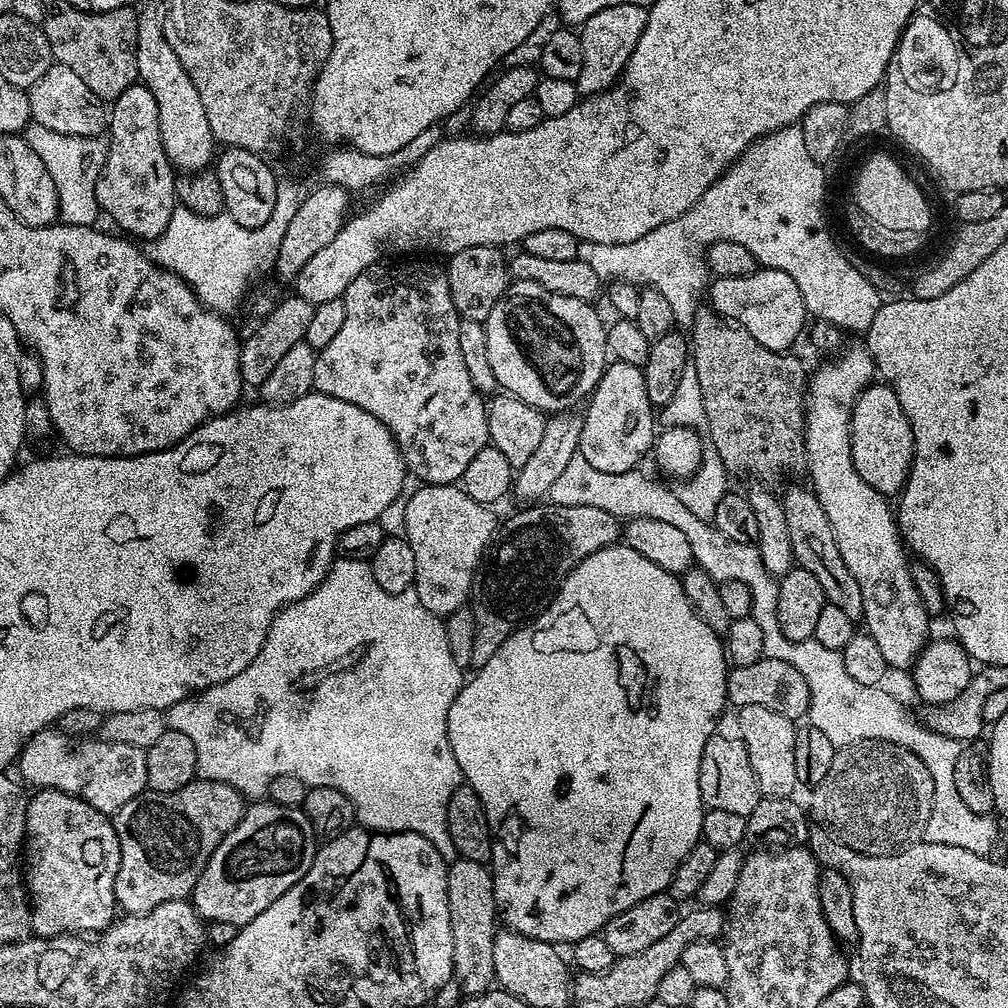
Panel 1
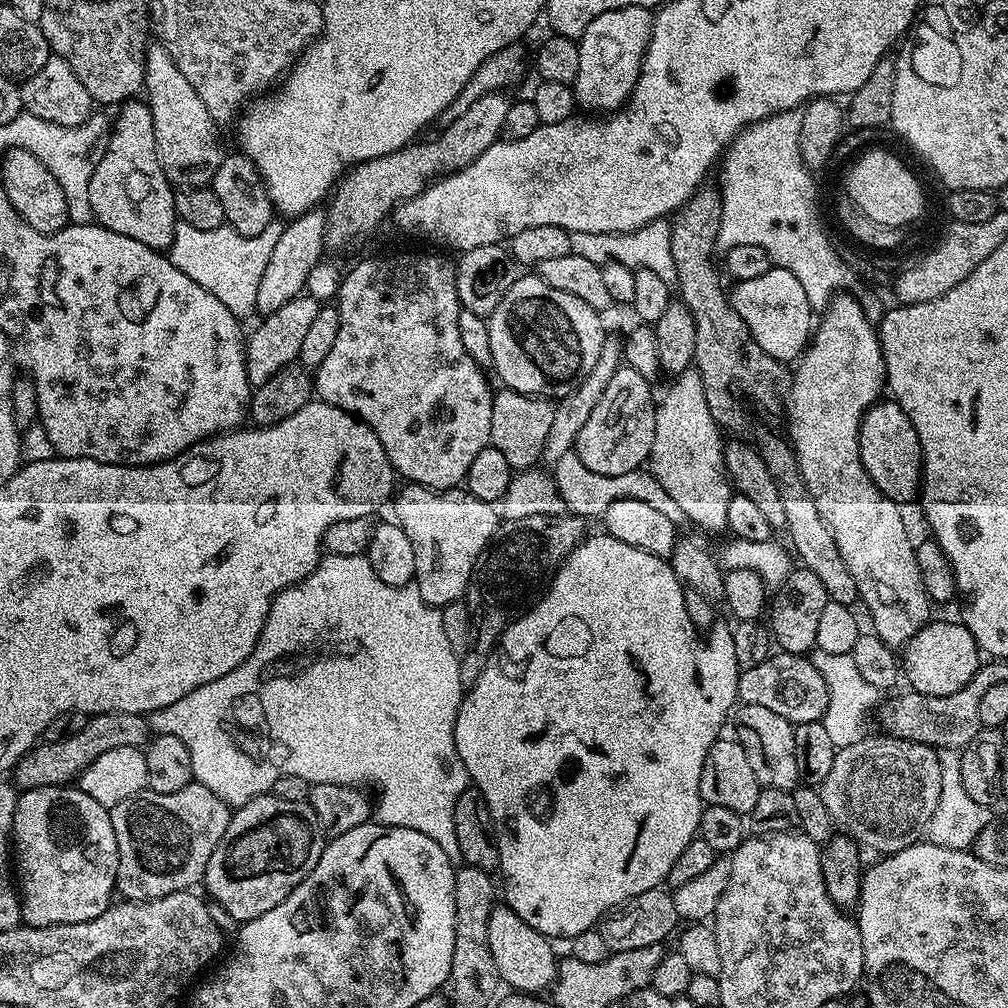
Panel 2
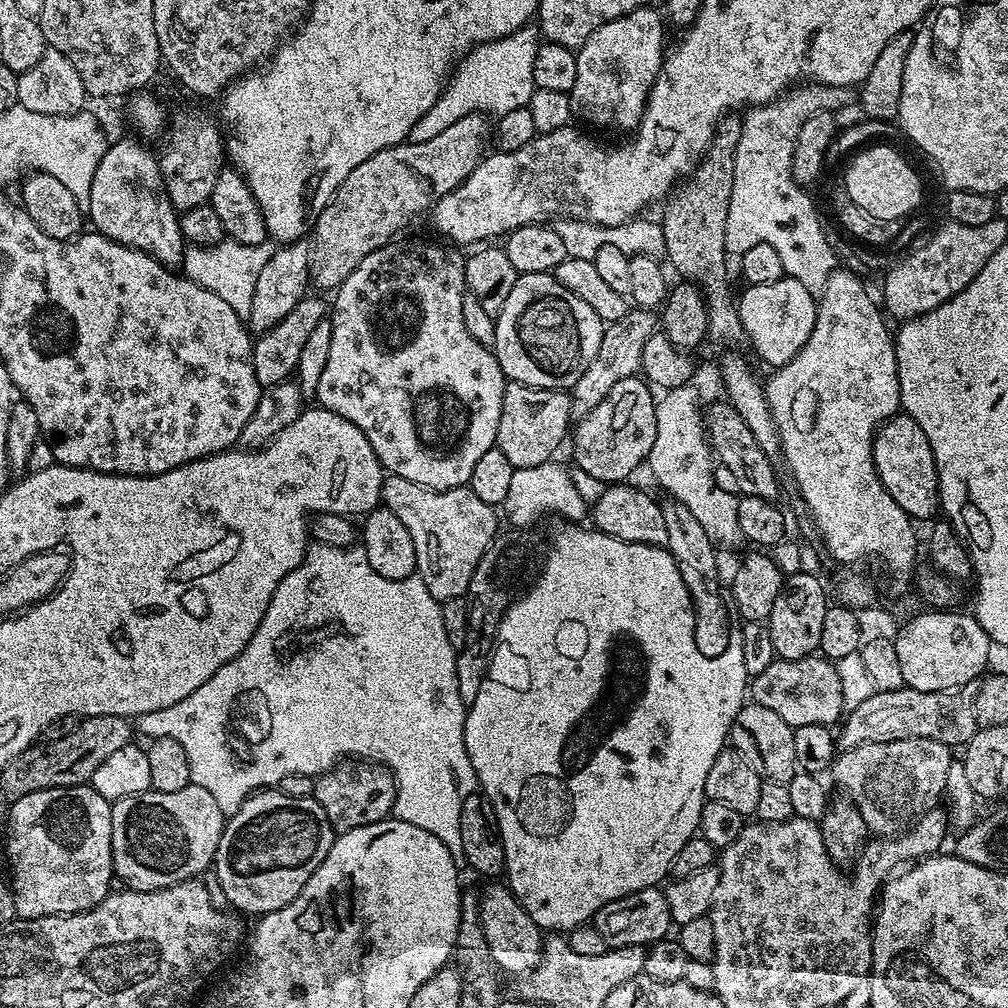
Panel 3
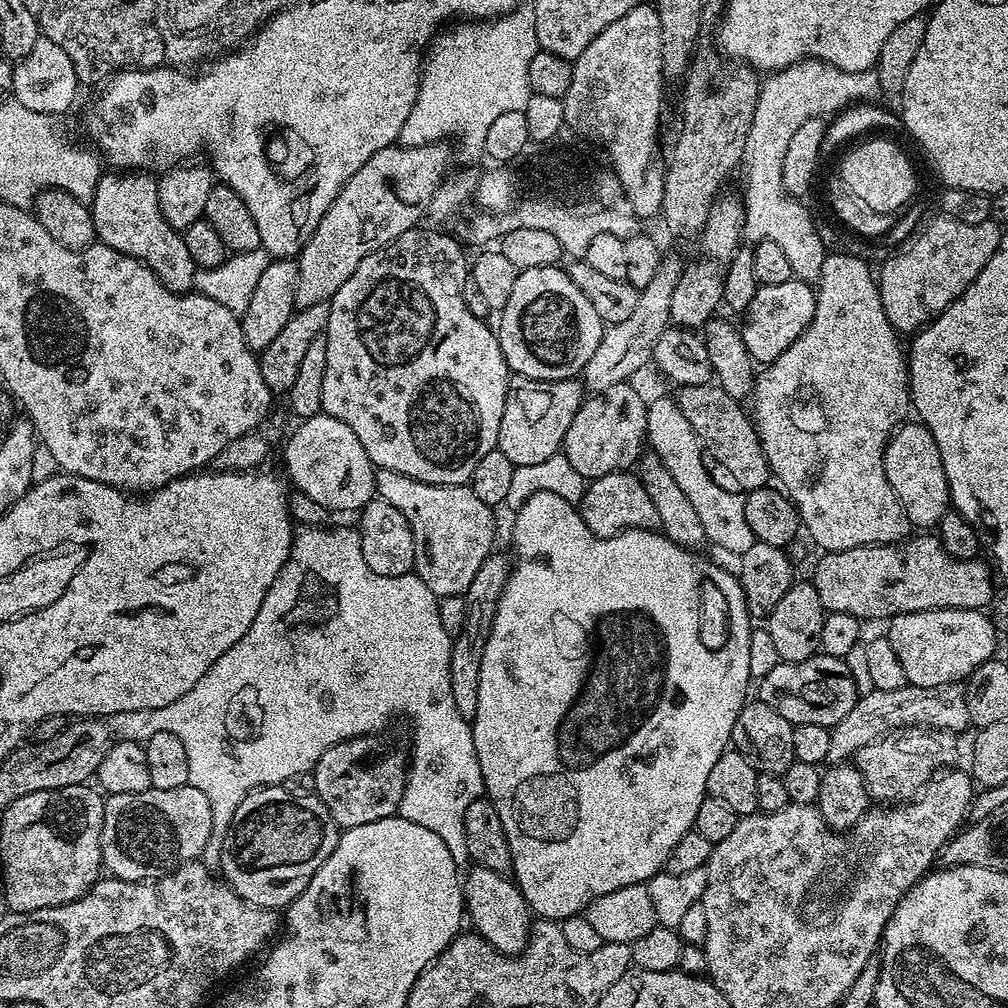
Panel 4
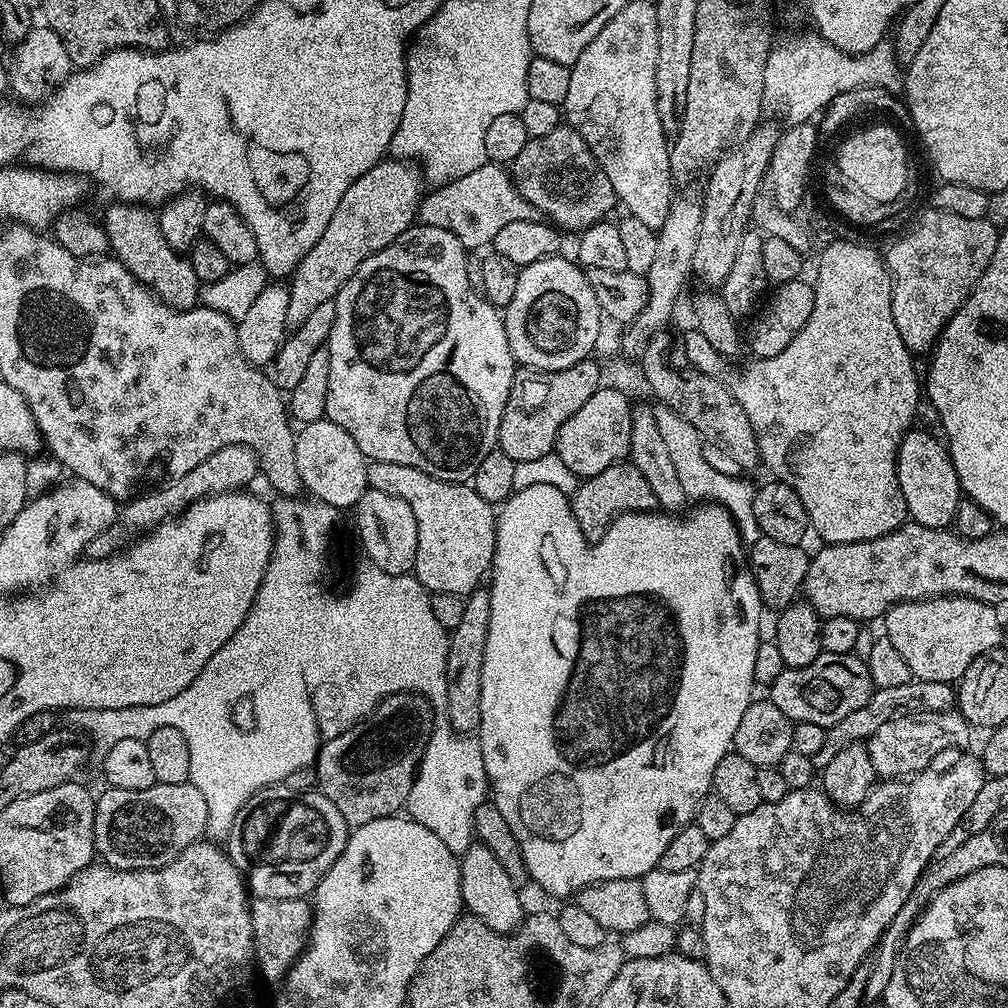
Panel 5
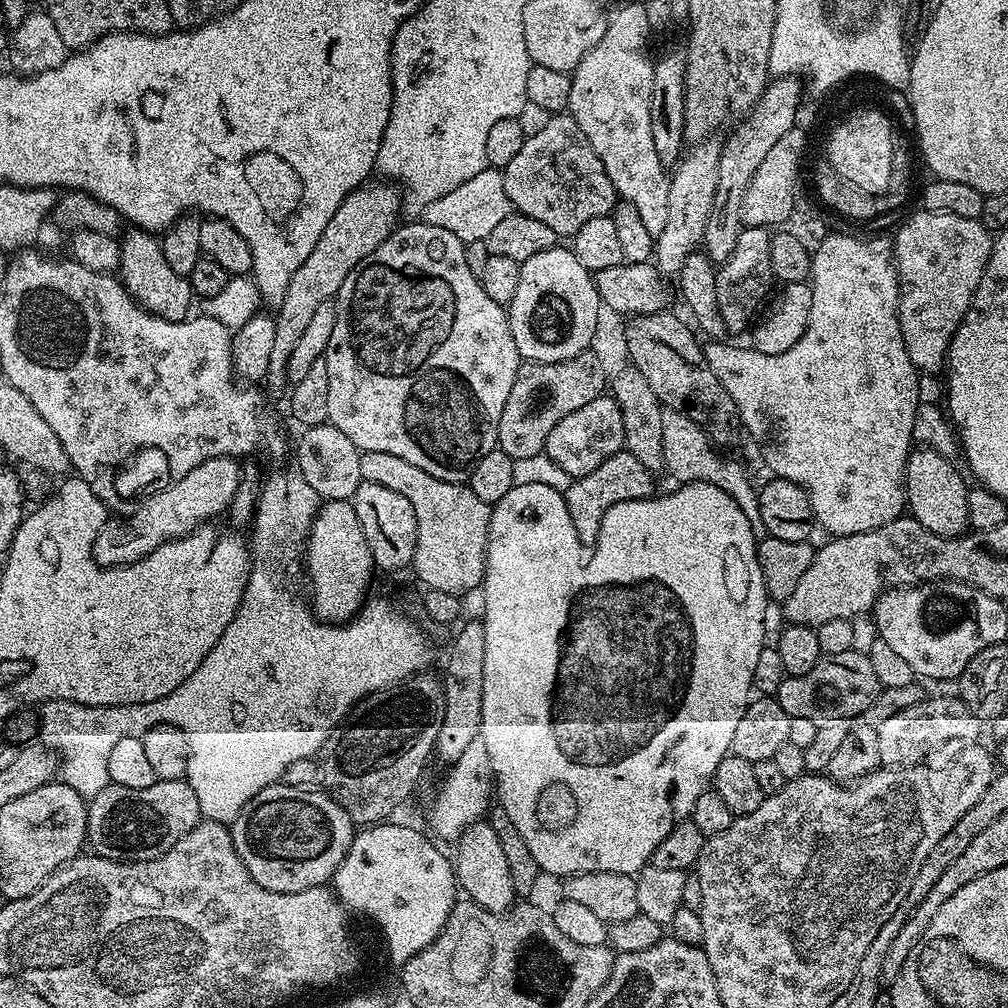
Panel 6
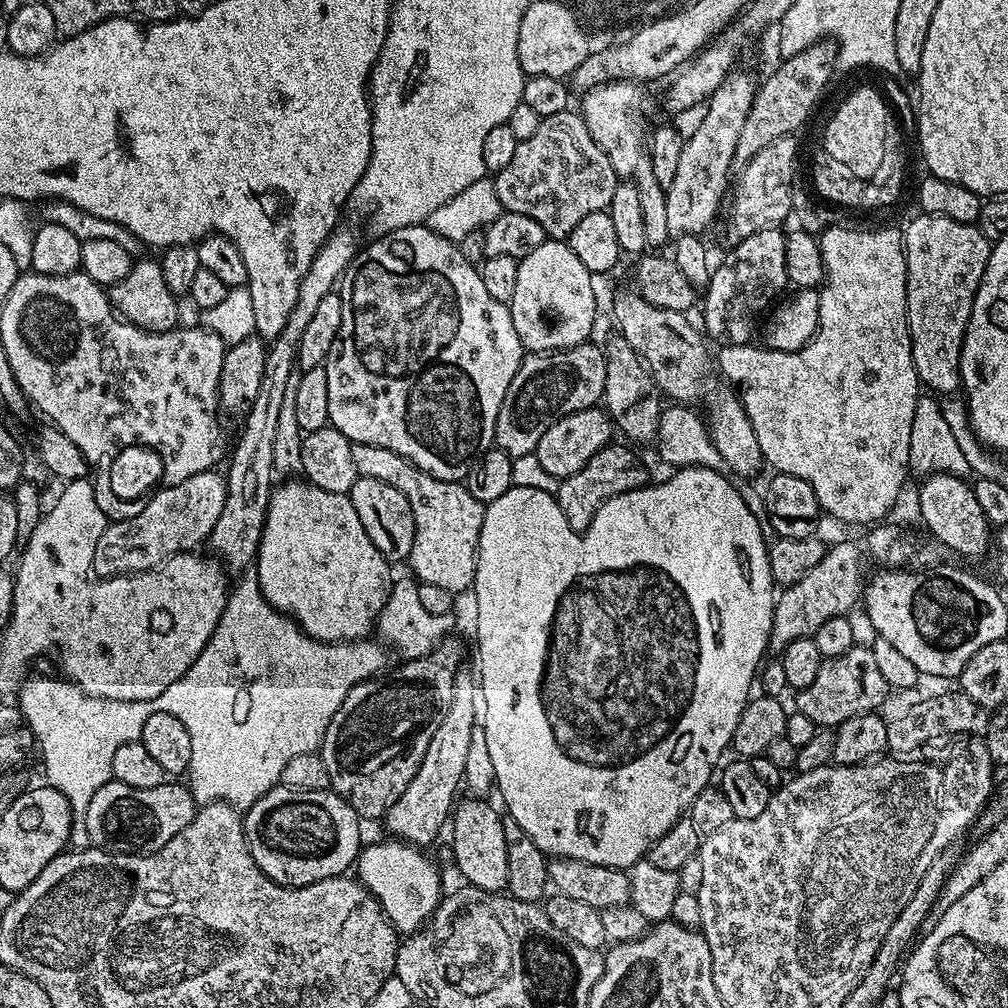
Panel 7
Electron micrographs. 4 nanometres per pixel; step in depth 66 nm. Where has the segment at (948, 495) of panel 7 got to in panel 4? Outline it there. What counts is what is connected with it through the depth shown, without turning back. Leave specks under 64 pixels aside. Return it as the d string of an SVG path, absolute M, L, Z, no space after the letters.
M905 422L892 433L884 451L886 478L906 514L909 525L920 530L932 530L939 525L942 514L950 510L948 479L942 470L942 454L938 454L938 442L924 424Z

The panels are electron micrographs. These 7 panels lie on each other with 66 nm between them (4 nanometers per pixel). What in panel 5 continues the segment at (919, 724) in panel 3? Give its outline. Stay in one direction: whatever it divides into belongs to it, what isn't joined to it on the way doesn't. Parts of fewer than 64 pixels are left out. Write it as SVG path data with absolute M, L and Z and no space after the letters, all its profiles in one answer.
M913 678L906 686L890 686L889 688L876 688L873 691L870 702L862 706L862 710L854 710L842 722L838 722L826 731L826 742L822 742L822 750L812 757L812 765L817 770L823 770L830 766L830 761L834 759L834 754L846 746L857 742L867 741L886 722L890 722L901 714L914 712L947 712L956 704L956 688L946 682L930 682L929 680L917 680Z

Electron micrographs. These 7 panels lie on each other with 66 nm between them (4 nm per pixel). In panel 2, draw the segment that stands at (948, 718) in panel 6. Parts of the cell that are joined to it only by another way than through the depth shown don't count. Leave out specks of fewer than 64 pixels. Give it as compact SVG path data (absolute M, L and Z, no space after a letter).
M865 734L850 746L836 749L834 766L830 766L830 774L826 774L824 781L818 785L818 791L822 802L826 806L826 810L832 816L833 825L840 827L841 824L844 827L841 829L846 830L847 835L851 836L857 844L863 846L867 851L869 848L872 852L880 852L876 854L891 854L900 852L903 848L909 848L910 845L917 843L925 835L928 824L932 821L932 815L936 813L936 807L942 794L942 766L940 765L940 757L937 749L930 748L927 744L916 744L913 740L899 740L897 736L887 734L879 735L871 736L871 734Z

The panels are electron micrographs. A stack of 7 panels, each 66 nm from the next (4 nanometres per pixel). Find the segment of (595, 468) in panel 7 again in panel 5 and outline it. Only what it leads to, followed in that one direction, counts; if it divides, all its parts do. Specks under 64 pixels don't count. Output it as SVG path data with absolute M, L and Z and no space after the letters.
M631 462L606 466L602 474L581 479L576 485L575 492L571 493L570 503L574 518L582 534L588 539L589 545L598 543L608 527L623 512L650 512L657 507L654 490L650 490L646 478L642 478L642 473L638 471L638 466Z

